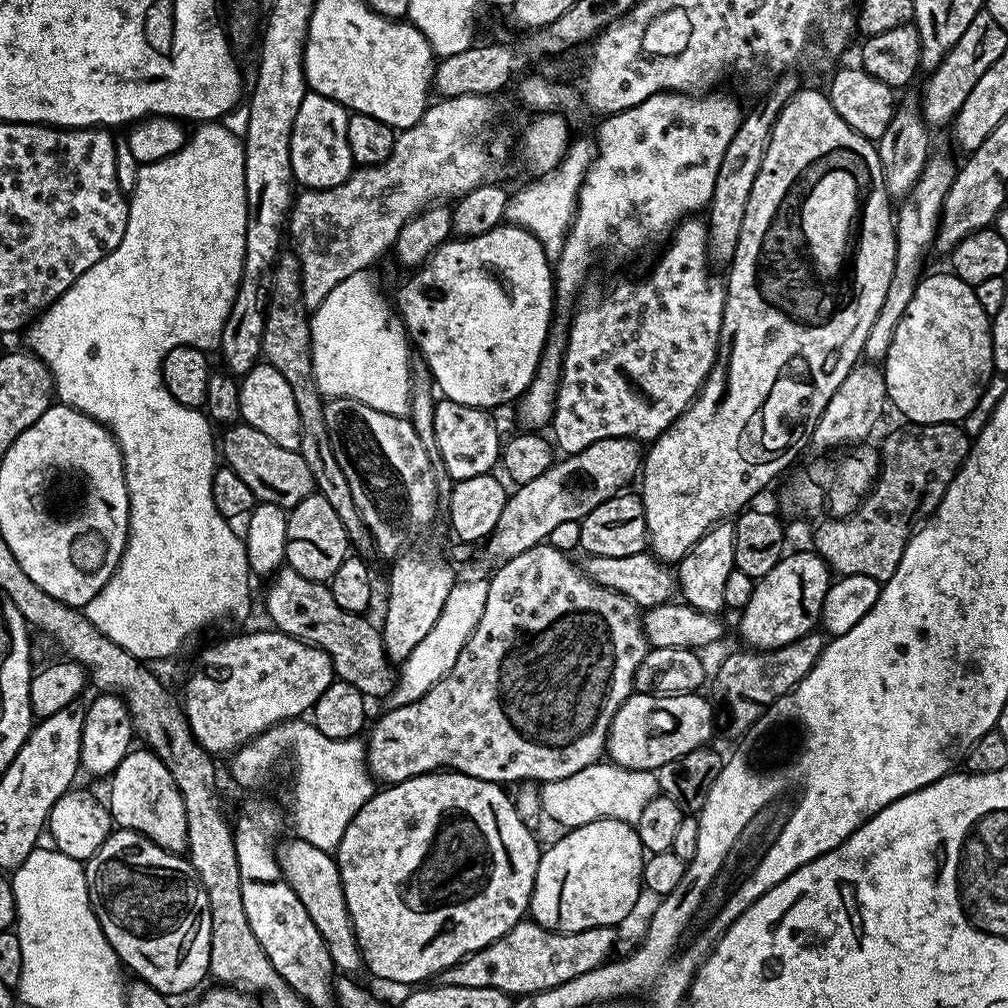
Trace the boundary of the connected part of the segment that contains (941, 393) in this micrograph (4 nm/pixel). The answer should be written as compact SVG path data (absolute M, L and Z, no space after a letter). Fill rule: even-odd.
M948 270L938 273L937 276L925 275L919 286L914 290L914 298L910 298L910 306L906 306L906 314L902 314L902 318L894 330L894 338L890 342L888 356L882 361L882 371L891 407L896 407L905 416L903 418L905 421L913 424L955 424L963 421L964 416L970 414L970 410L974 410L978 398L982 398L982 390L986 390L989 380L994 375L992 366L992 322L986 314L986 310L982 310L982 305L978 303L975 287L962 282L962 278L958 278Z

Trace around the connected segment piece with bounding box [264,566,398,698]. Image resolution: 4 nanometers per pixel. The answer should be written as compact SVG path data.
M287 566L281 567L267 581L267 584L268 589L264 592L264 608L268 611L269 618L272 619L271 627L275 631L285 632L287 636L292 636L295 640L303 640L304 643L314 644L323 650L330 658L333 673L339 679L350 682L350 686L354 686L359 692L364 693L365 697L387 697L395 687L398 676L393 669L392 672L388 669L390 661L388 655L384 653L384 638L381 629L377 625L375 628L367 620L369 618L367 615L342 610L342 606L338 606L338 602L334 602L331 587L327 583L302 578L302 574L298 574L293 568Z

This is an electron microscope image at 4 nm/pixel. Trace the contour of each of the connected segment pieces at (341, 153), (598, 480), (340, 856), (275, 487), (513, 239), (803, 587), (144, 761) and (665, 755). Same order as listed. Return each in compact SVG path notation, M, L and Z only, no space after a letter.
M309 90L302 98L302 106L298 106L298 118L294 118L290 134L292 178L301 189L333 188L344 184L354 171L350 142L346 138L349 115L347 108L317 92Z
M606 438L591 443L590 446L578 453L571 453L560 459L553 461L541 477L519 485L509 495L502 515L498 518L497 526L484 544L490 557L496 558L498 562L508 560L510 557L517 557L518 554L547 541L550 531L554 530L559 523L583 520L586 514L594 510L594 507L617 495L622 489L625 489L622 487L632 478L634 480L637 477L642 468L642 446L639 441L630 438Z
M437 770L435 772L428 772L425 776L415 776L409 780L403 780L401 784L390 784L380 789L373 791L372 796L366 802L366 806L362 806L362 810L358 810L358 814L354 814L354 818L350 822L350 826L346 826L346 834L342 834L342 842L335 850L336 865L340 871L340 877L342 878L342 890L346 894L346 906L350 910L350 918L352 919L352 925L356 931L356 941L360 947L360 959L369 968L374 975L380 980L389 980L392 984L412 984L408 986L420 986L431 978L439 977L441 972L446 971L450 966L457 964L460 959L469 952L477 952L482 950L486 946L490 946L490 942L494 942L498 938L502 938L502 934L506 934L511 928L518 923L519 920L525 919L526 913L529 911L532 902L532 891L534 890L534 878L538 874L538 862L540 861L540 854L542 851L541 845L536 845L536 836L533 829L527 824L522 822L522 818L519 817L518 810L515 809L513 804L513 797L509 795L507 791L501 785L490 782L489 780L483 780L482 778L474 778L473 776L467 776L461 772L453 772L451 770Z
M243 422L227 425L223 432L224 437L221 435L218 440L223 463L250 486L259 503L291 510L302 502L302 498L313 495L316 483L310 474L310 466L306 466L306 458L302 458L298 450L291 452L286 446L278 446L278 442L270 442L262 430L254 430L254 426Z
M504 222L501 223L499 228L491 228L486 234L445 240L411 274L413 276L401 286L396 300L394 296L394 304L398 309L400 319L404 321L411 343L415 347L417 344L420 347L421 354L424 355L421 356L423 363L428 365L428 371L432 374L439 395L445 400L462 402L462 406L474 406L485 410L496 410L499 404L510 403L509 405L511 405L513 402L519 401L534 378L544 344L548 340L550 325L554 320L554 268L546 254L543 253L538 238L525 229Z
M814 550L792 552L780 557L778 566L756 581L750 602L739 613L740 636L752 650L781 648L817 627L830 583L830 569Z
M140 746L128 752L122 762L111 774L112 793L106 796L108 810L112 819L120 828L129 828L131 832L141 832L150 842L162 846L167 852L183 853L188 847L188 826L186 824L186 806L170 770L160 759Z
M633 691L626 702L618 706L614 722L610 722L606 756L611 763L623 768L655 772L666 766L666 762L674 762L674 758L682 758L682 754L690 754L690 750L705 747L711 736L712 708L704 694L655 696Z

